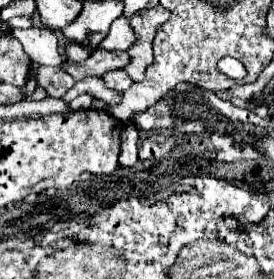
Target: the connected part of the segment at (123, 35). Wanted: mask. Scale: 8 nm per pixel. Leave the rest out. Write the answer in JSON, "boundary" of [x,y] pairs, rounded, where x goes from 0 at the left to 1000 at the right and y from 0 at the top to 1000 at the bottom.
{"boundary":[[[438,57],[438,65],[423,65],[423,72],[409,79],[401,115],[394,115],[394,125],[365,154],[361,168],[394,183],[464,183],[467,172],[482,165],[489,143],[496,143],[496,136],[489,136],[489,115],[482,115],[467,72],[460,72],[453,57]]]}

